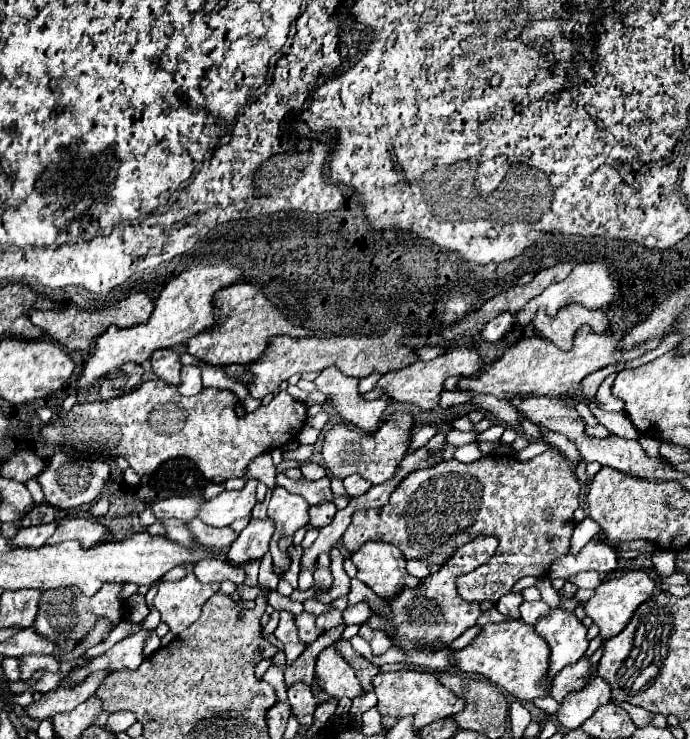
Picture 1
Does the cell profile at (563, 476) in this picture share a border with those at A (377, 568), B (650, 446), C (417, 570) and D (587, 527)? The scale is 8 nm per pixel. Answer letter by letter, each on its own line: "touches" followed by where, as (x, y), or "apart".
A: touches (384, 542)
B: apart
C: touches (419, 559)
D: touches (571, 537)

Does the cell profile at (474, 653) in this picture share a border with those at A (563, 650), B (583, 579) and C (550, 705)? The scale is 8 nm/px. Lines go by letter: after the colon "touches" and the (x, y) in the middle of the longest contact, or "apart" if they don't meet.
A: touches (547, 658)
B: apart
C: touches (538, 697)

